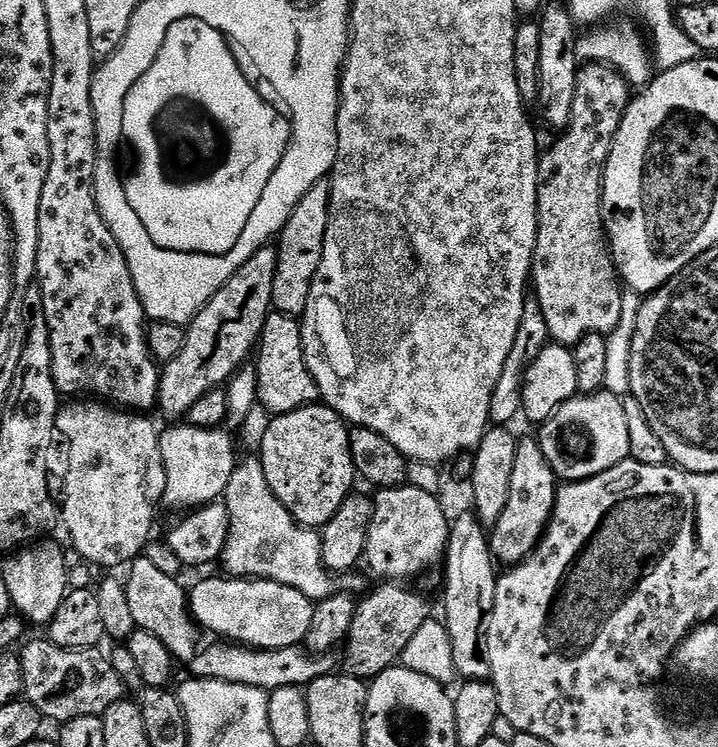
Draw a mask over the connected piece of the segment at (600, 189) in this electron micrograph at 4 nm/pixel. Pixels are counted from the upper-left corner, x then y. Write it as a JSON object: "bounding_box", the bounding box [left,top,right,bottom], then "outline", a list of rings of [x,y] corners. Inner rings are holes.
{"bounding_box":[530,64,630,346],"outline":[[[584,64],[576,76],[574,114],[570,114],[570,126],[559,133],[560,141],[540,157],[540,229],[530,280],[534,285],[534,299],[545,314],[551,339],[557,344],[574,346],[588,334],[607,334],[616,329],[618,318],[622,318],[625,289],[612,260],[612,249],[608,246],[608,234],[604,230],[604,167],[630,103],[628,92],[630,86],[622,74],[615,72],[609,64]]]}

